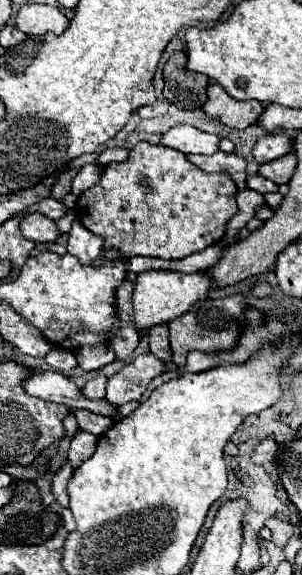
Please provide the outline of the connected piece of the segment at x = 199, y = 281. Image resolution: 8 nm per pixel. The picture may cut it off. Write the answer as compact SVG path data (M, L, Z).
M144 271L136 275L134 281L134 293L132 293L132 305L134 305L134 323L138 331L144 331L148 327L170 323L172 319L184 315L196 301L206 299L210 291L210 279L204 271L184 275L184 273L172 273L172 271Z

